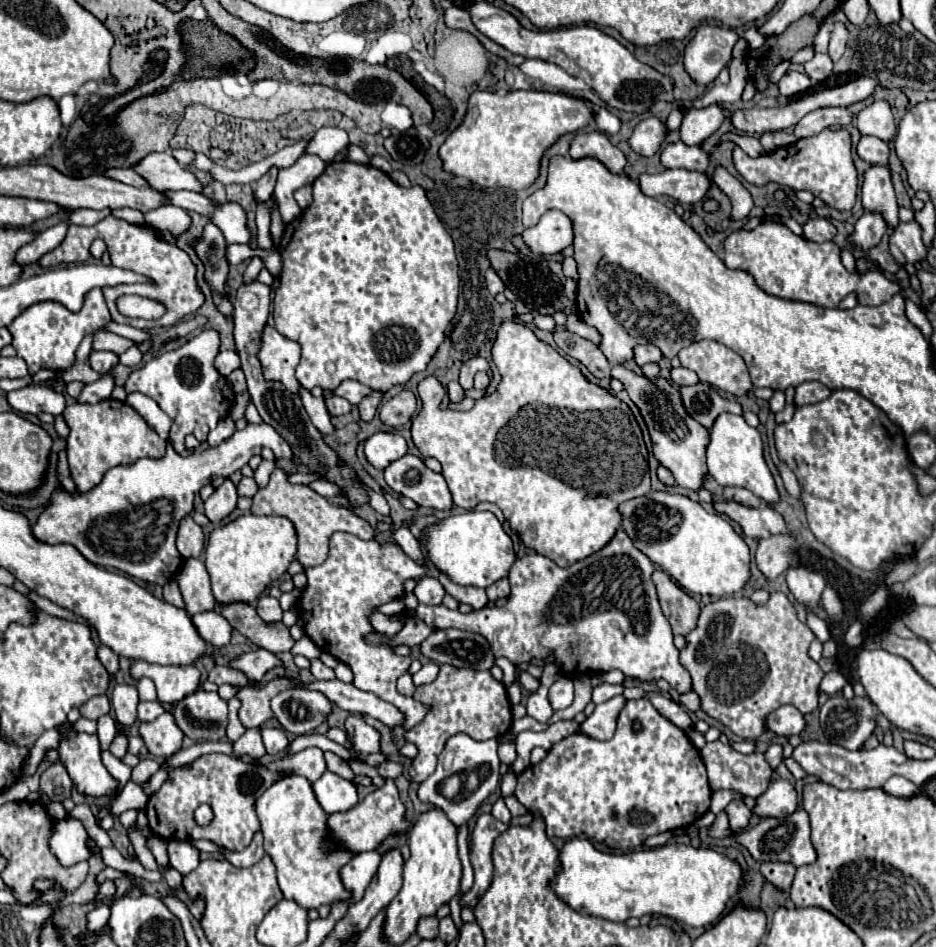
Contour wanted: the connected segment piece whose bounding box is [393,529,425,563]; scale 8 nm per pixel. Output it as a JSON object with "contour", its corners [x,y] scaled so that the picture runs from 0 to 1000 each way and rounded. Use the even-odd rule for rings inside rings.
{"contour":[[[426,559],[426,561],[420,563],[420,567],[424,569],[424,573],[428,576],[428,580],[431,580],[439,590],[443,590],[446,595],[454,595],[452,586],[450,586],[450,582],[448,582],[446,569],[441,567],[441,563],[439,563],[437,559]]]}

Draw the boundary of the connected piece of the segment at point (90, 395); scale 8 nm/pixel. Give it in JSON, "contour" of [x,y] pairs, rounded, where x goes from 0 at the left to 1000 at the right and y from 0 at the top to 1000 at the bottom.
{"contour":[[[112,396],[106,402],[91,407],[89,413],[87,413],[87,417],[82,419],[82,423],[84,426],[106,426],[106,423],[112,423],[112,421],[119,419],[121,409],[123,409],[121,400],[116,396]]]}

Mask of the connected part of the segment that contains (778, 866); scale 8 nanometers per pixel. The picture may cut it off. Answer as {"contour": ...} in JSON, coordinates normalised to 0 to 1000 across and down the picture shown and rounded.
{"contour":[[[815,911],[813,922],[824,935],[828,935],[834,941],[841,941],[847,932],[849,916],[845,911]]]}

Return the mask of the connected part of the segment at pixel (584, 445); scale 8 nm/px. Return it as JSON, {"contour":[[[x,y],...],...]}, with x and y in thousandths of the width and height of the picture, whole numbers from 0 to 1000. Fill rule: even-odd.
{"contour":[[[540,339],[533,347],[533,354],[531,354],[531,360],[527,362],[527,381],[529,385],[533,388],[537,400],[531,409],[531,413],[522,419],[516,419],[516,421],[510,421],[507,430],[501,432],[501,434],[484,434],[484,432],[452,432],[443,442],[441,442],[441,451],[439,451],[439,459],[441,459],[441,468],[443,472],[450,476],[452,483],[463,483],[471,489],[473,493],[473,504],[480,512],[480,518],[484,523],[484,531],[493,537],[507,537],[510,531],[514,529],[525,529],[529,531],[540,548],[544,550],[546,559],[552,561],[552,565],[557,567],[557,571],[572,580],[574,584],[587,588],[589,592],[593,592],[597,599],[608,599],[638,582],[642,582],[657,565],[657,561],[663,556],[666,552],[666,544],[661,542],[661,533],[668,531],[670,527],[678,527],[678,525],[687,525],[693,521],[693,493],[691,493],[691,474],[689,474],[689,468],[687,468],[687,459],[685,459],[685,453],[681,451],[681,447],[674,442],[674,432],[657,421],[651,413],[629,404],[621,392],[616,388],[612,388],[604,377],[599,377],[591,366],[587,366],[584,362],[576,360],[569,350],[557,341],[550,341],[550,339]],[[604,483],[621,483],[621,514],[612,514],[608,510],[608,504],[604,499],[604,493],[606,495],[612,495],[614,491],[612,489],[606,489]]]}

